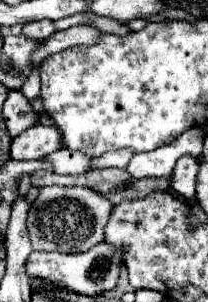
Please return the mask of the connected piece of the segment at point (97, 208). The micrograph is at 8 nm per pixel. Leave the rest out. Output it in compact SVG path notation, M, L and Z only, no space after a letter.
M43 187L39 189L37 199L33 201L27 217L27 231L31 235L31 245L35 251L57 251L57 253L81 253L91 249L93 245L105 239L105 225L109 221L109 213L113 205L109 205L107 197L101 193L93 193L93 189L85 187Z

